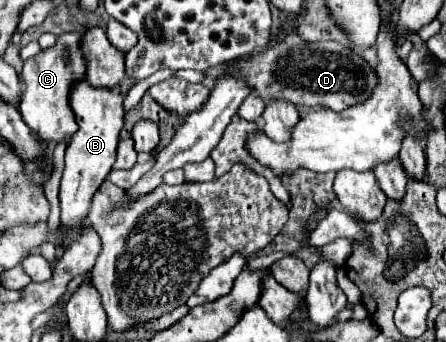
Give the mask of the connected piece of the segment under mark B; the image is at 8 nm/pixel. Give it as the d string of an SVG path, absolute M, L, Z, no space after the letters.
M86 80L72 84L70 108L76 116L78 132L72 136L72 140L66 146L66 168L60 182L60 206L62 206L62 222L64 222L62 226L66 228L84 222L94 192L100 188L100 182L112 170L112 164L116 160L118 134L124 124L122 102L124 98L118 90L96 88Z

